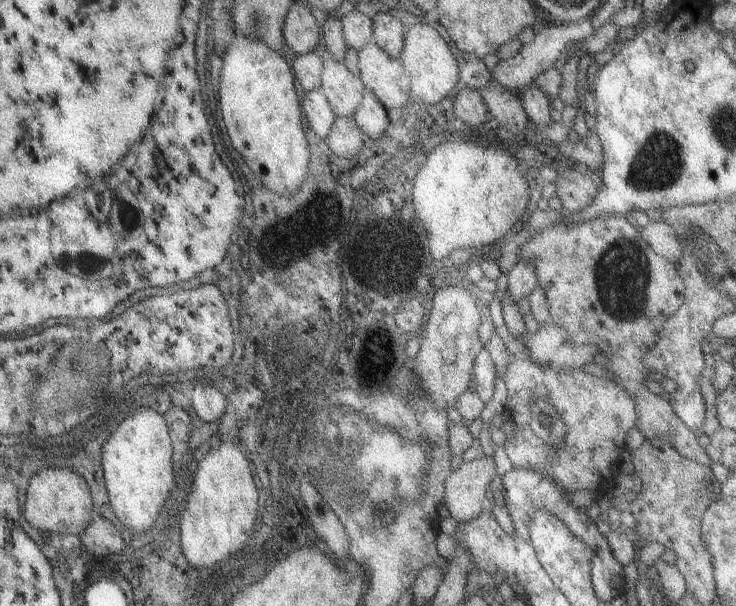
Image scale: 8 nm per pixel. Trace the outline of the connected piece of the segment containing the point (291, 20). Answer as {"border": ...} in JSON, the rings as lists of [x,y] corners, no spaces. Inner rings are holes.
{"border":[[[292,1],[284,16],[282,40],[296,56],[315,50],[320,43],[320,27],[309,9],[308,5]]]}

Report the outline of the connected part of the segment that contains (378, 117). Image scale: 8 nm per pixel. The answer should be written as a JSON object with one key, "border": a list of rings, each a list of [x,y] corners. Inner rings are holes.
{"border":[[[367,88],[363,89],[361,102],[359,102],[359,106],[355,108],[355,112],[350,117],[364,134],[365,139],[379,138],[388,125],[385,109]]]}

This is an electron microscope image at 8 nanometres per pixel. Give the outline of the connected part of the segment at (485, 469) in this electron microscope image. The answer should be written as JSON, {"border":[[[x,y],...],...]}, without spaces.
{"border":[[[479,454],[477,458],[469,462],[461,462],[453,468],[452,472],[444,478],[443,502],[441,514],[448,515],[457,523],[473,520],[484,508],[481,505],[483,498],[487,495],[488,484],[498,475],[495,470],[493,457]]]}

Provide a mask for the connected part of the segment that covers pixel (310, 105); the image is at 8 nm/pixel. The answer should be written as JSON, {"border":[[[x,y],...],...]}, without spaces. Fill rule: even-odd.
{"border":[[[320,89],[304,92],[300,111],[307,121],[309,128],[319,137],[325,138],[329,134],[331,124],[335,122],[335,115]]]}

